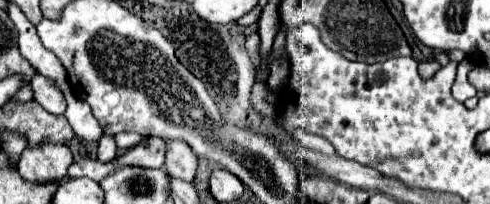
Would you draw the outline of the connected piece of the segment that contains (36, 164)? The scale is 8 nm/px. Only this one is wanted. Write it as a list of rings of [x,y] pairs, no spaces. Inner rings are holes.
[[[40,144],[34,152],[22,152],[16,170],[30,184],[50,184],[66,178],[72,152],[66,144]]]

